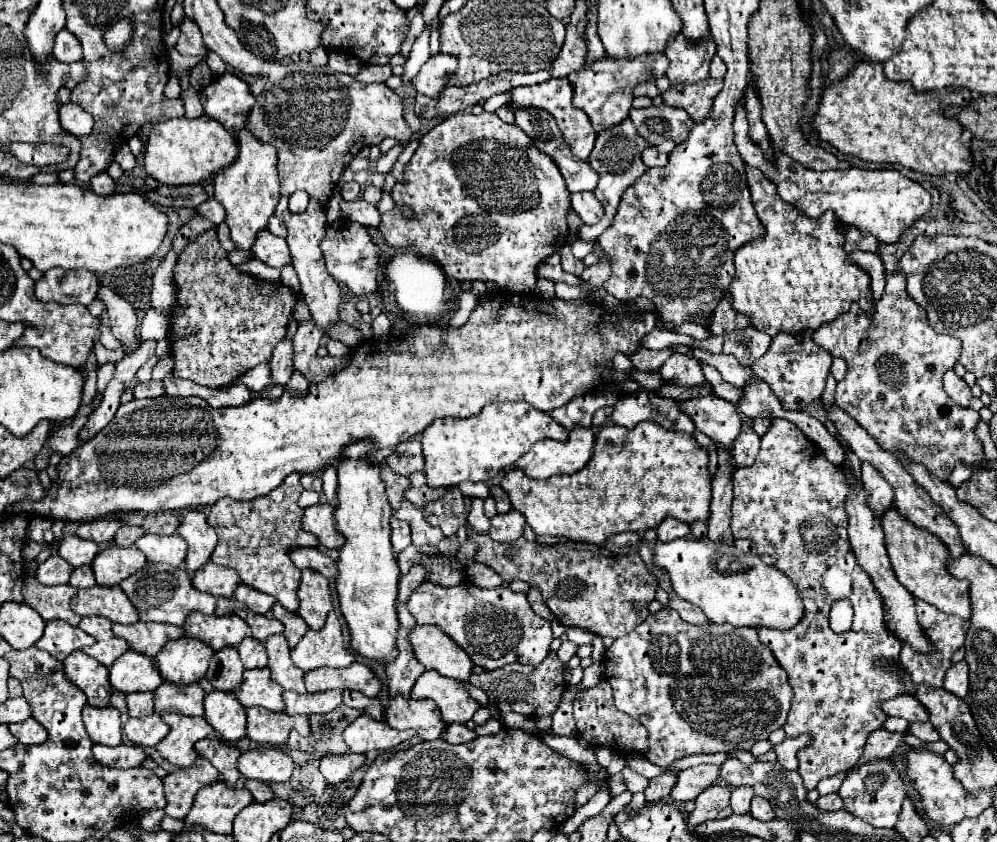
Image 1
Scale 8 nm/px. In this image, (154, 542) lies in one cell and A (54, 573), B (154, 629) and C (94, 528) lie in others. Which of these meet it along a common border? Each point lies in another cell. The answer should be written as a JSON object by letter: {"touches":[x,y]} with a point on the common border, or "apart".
{"A":"apart","B":"apart","C":"apart"}

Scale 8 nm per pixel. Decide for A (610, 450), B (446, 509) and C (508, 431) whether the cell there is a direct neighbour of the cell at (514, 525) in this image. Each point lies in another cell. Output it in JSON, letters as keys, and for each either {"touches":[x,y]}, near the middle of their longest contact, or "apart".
{"A":{"touches":[521,514]},"B":"apart","C":"apart"}

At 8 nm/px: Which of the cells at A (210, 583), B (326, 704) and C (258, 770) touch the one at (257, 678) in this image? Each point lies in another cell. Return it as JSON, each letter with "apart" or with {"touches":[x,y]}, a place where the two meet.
{"A":"apart","B":{"touches":[283,700]},"C":"apart"}

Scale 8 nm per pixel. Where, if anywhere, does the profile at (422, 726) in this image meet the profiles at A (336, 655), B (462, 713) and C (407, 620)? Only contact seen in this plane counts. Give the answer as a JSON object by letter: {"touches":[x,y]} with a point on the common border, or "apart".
{"A":"apart","B":{"touches":[435,704]},"C":{"touches":[401,696]}}

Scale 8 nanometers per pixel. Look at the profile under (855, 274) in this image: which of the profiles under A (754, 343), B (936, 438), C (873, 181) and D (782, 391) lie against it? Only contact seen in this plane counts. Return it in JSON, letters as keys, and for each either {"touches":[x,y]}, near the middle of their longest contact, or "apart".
{"A":{"touches":[762,330]},"B":{"touches":[847,311]},"C":{"touches":[818,216]},"D":{"touches":[792,334]}}

